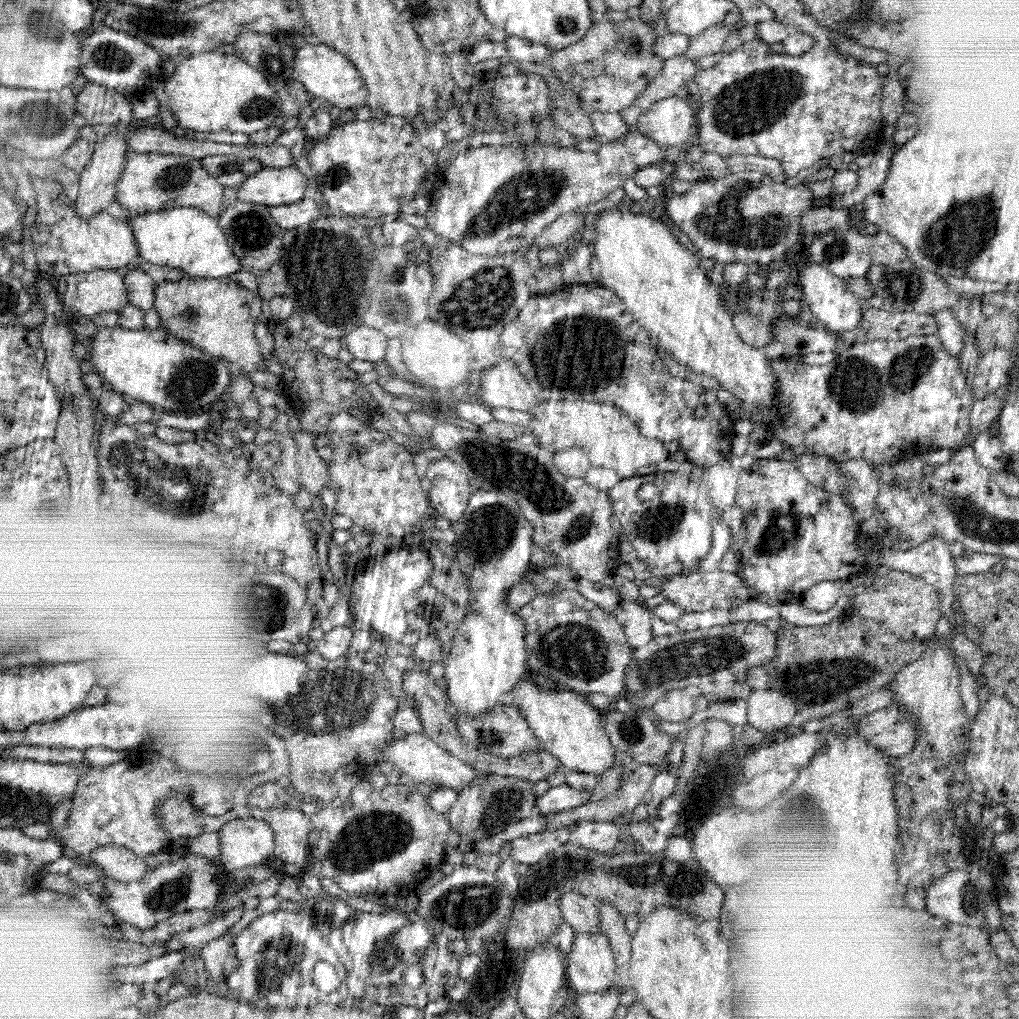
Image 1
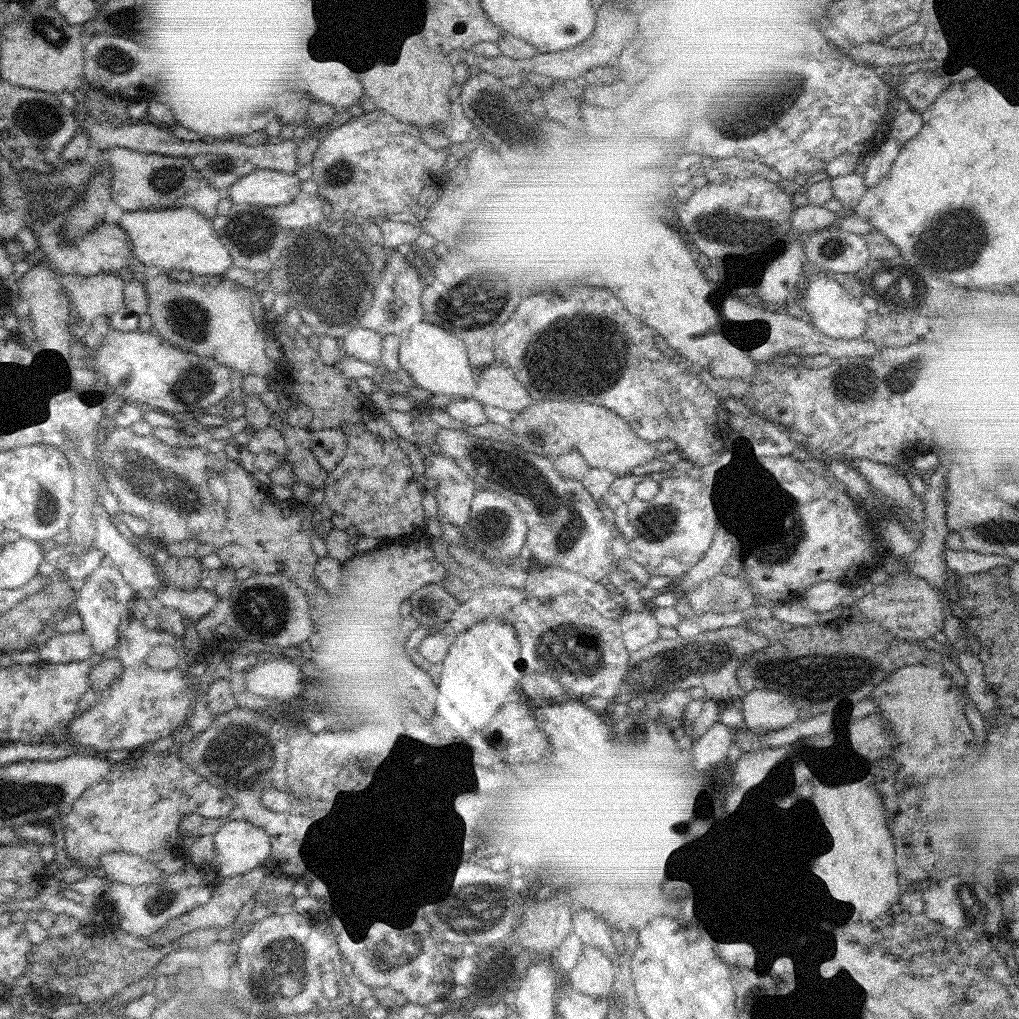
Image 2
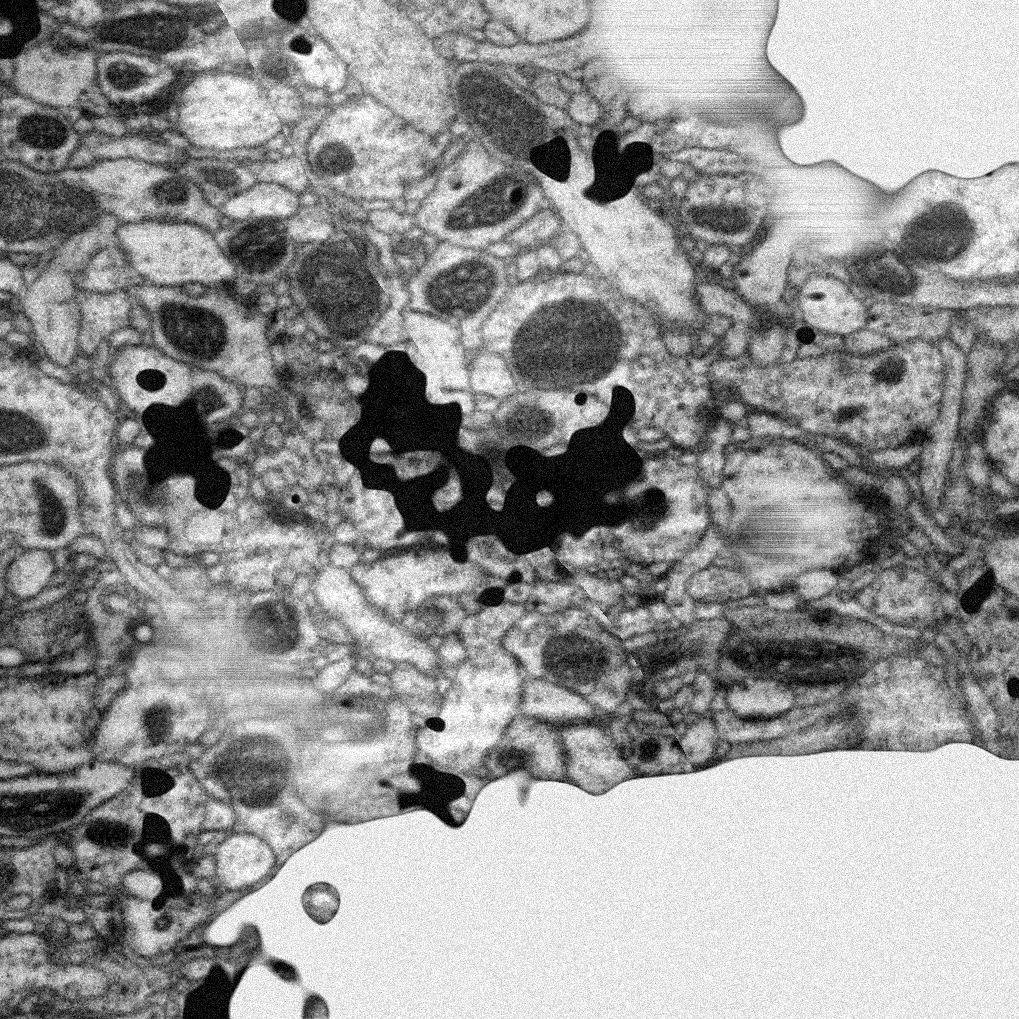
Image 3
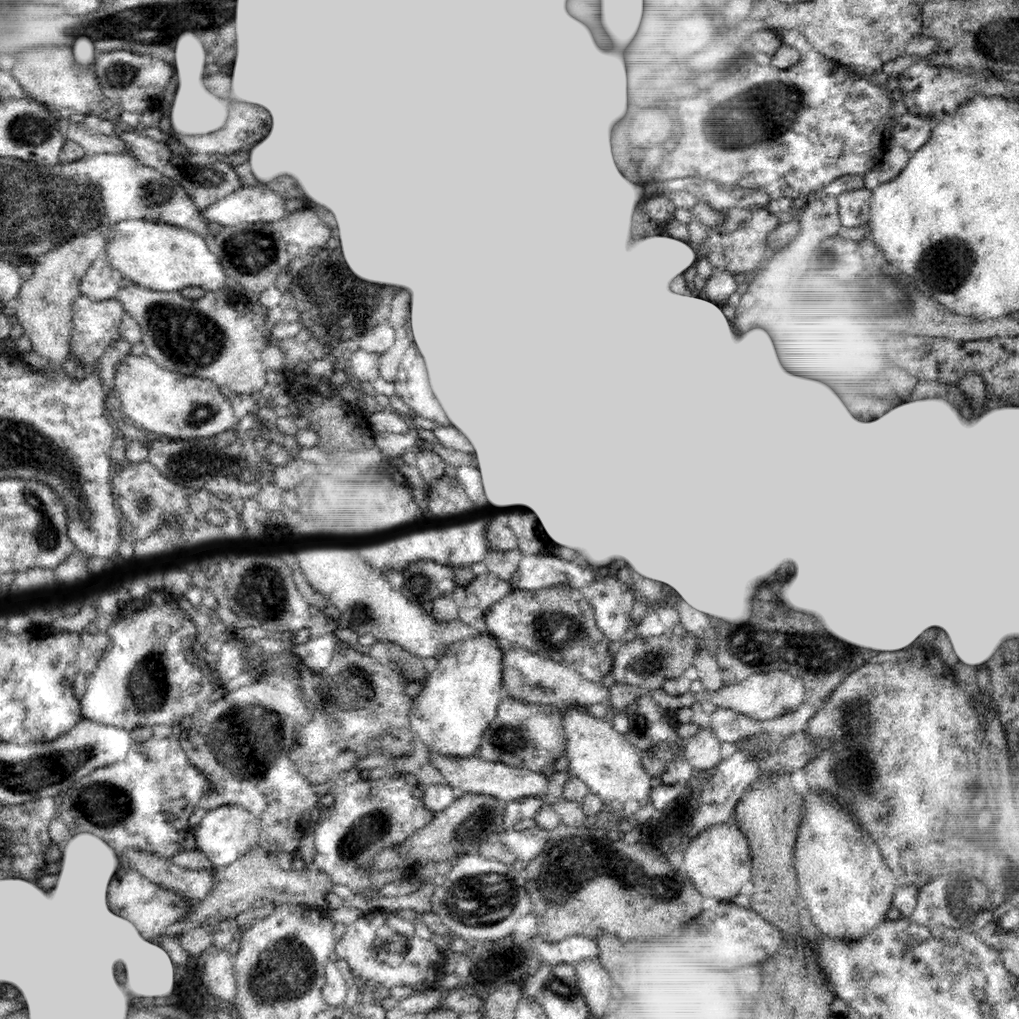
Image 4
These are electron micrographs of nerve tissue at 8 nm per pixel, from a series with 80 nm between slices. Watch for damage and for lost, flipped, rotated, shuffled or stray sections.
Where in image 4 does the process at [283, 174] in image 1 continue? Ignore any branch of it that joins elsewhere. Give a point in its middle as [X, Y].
[251, 205]

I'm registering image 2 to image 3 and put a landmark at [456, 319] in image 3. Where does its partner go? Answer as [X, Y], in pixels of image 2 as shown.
[464, 332]

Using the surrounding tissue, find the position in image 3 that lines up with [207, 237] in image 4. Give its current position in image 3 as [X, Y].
[213, 235]

